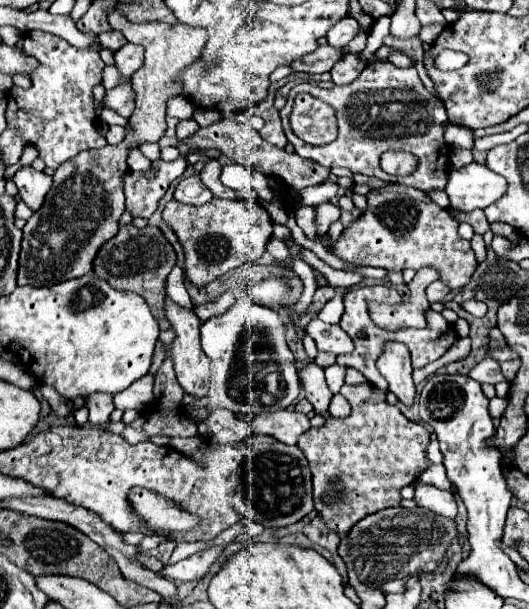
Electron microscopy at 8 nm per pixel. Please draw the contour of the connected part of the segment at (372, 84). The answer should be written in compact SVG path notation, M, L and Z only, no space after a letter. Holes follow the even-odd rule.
M376 62L366 66L362 74L348 86L334 86L330 90L322 90L316 84L308 84L308 82L296 84L286 98L286 106L280 110L280 118L288 142L294 146L294 152L304 160L314 160L326 168L344 166L354 174L358 172L364 176L380 178L384 182L400 182L406 186L414 186L422 192L446 188L448 172L450 172L450 160L448 160L450 146L444 142L444 130L448 124L446 108L442 106L442 102L438 102L438 98L434 98L424 88L414 68L396 68L390 62ZM300 92L308 92L314 98L330 102L336 108L340 134L328 146L316 148L300 140L296 134L292 134L288 126L288 116L292 112L294 96ZM384 150L412 152L420 160L416 174L408 178L386 174L380 168L380 154Z

